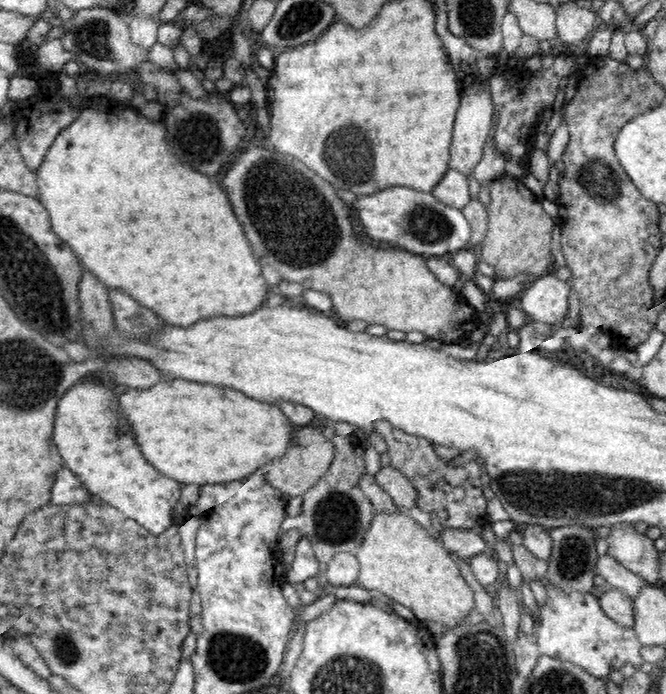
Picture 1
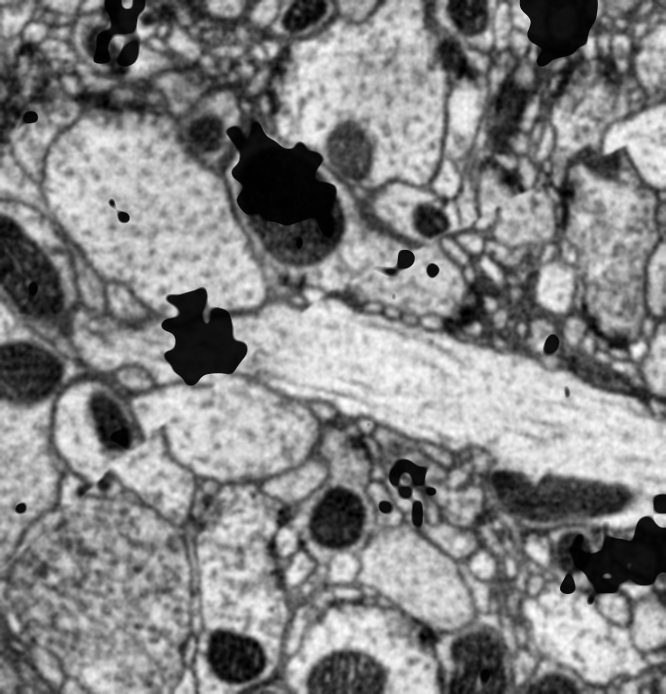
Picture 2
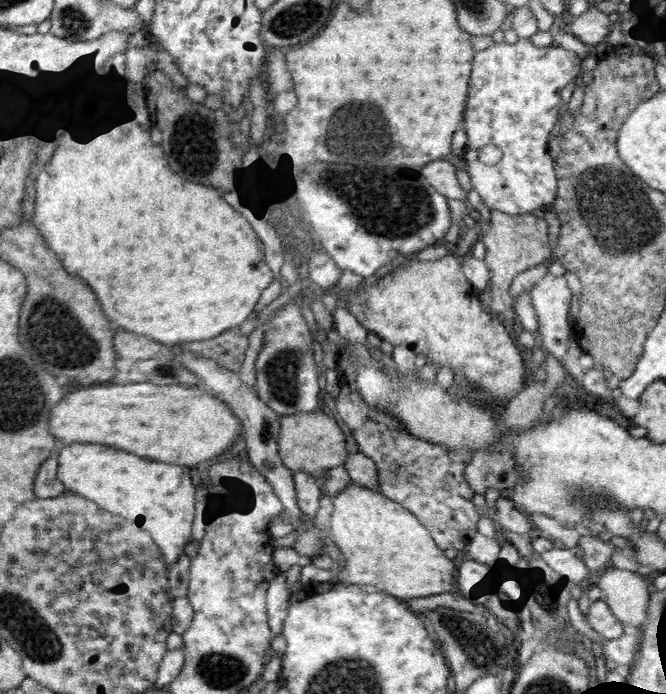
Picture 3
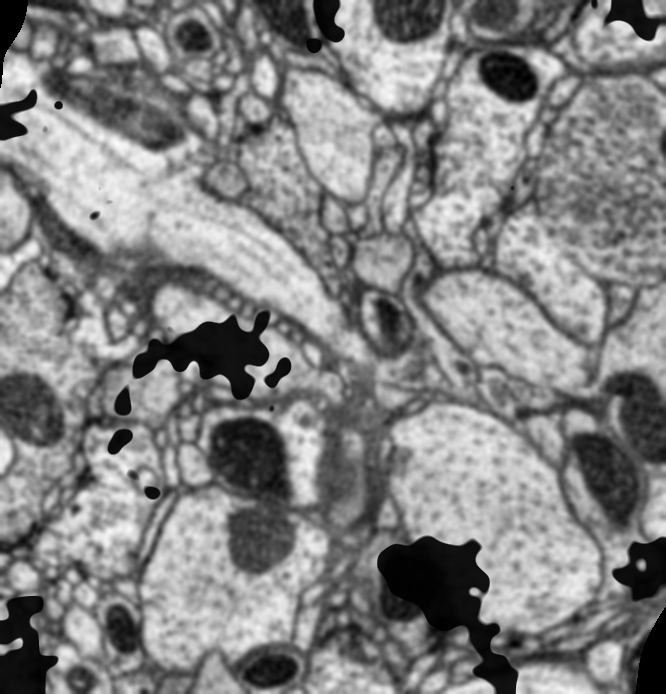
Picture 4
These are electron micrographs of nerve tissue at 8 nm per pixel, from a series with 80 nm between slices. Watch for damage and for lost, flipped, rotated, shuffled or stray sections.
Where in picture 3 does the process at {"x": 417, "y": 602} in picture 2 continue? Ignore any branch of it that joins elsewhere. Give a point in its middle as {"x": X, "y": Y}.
{"x": 389, "y": 547}

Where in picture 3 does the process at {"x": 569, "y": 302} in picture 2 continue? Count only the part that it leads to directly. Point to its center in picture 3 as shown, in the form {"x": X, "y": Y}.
{"x": 550, "y": 299}

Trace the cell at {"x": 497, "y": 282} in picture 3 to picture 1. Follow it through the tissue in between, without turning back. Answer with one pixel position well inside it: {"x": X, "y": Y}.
{"x": 519, "y": 232}

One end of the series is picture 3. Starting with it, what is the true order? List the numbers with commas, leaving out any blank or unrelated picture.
3, 4, 1, 2

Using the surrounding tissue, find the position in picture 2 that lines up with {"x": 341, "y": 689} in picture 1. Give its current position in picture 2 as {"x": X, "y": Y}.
{"x": 336, "y": 687}

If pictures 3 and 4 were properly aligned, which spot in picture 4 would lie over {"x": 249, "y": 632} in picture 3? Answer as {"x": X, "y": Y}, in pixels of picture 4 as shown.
{"x": 472, "y": 102}

